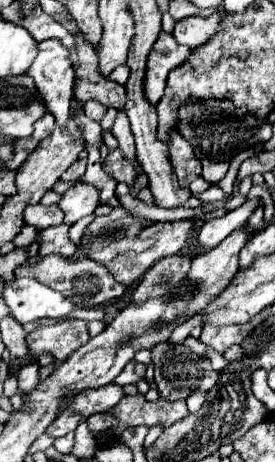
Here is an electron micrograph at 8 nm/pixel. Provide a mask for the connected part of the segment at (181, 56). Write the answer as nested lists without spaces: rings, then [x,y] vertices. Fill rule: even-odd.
[[[160,33],[158,41],[154,43],[148,55],[148,65],[146,65],[144,89],[146,89],[146,97],[150,103],[156,105],[160,101],[168,73],[174,67],[180,67],[190,57],[190,51],[192,51],[190,47],[178,45],[172,35]]]

